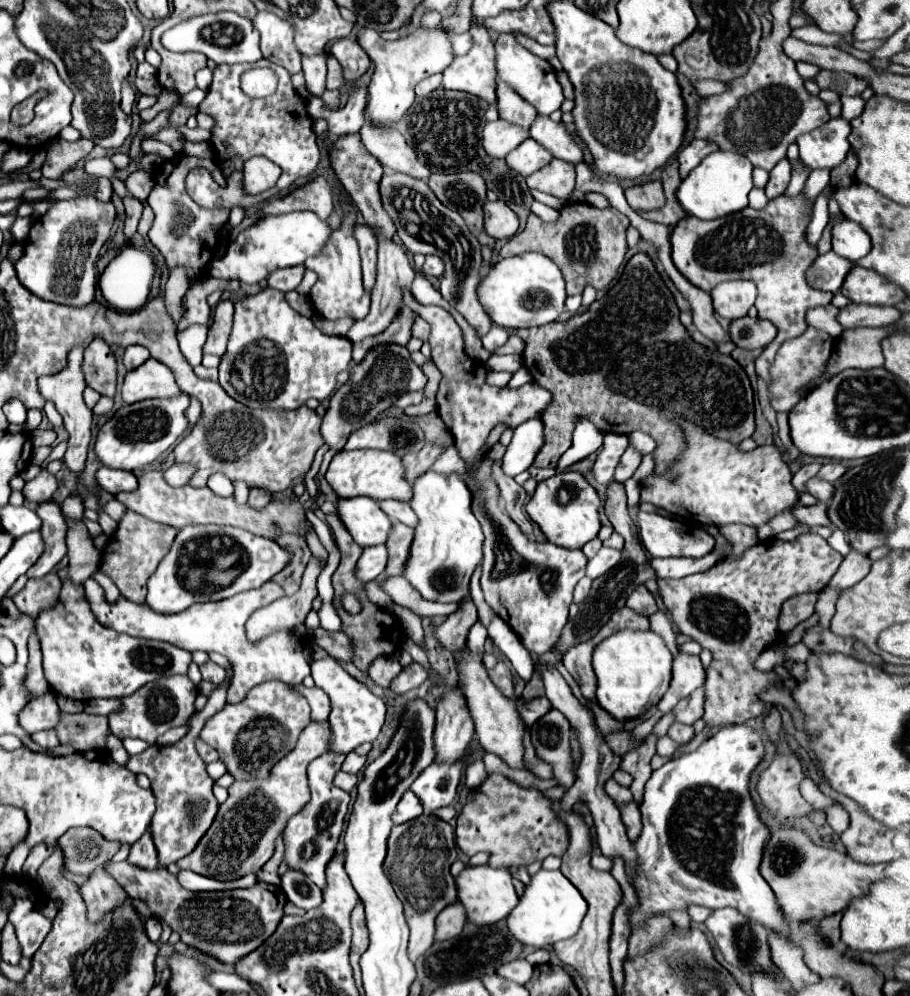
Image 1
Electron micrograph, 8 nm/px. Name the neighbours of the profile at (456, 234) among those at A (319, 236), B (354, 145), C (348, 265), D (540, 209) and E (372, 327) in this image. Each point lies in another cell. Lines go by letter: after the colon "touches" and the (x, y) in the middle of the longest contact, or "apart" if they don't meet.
A: apart
B: touches (384, 208)
C: apart
D: apart
E: touches (403, 247)

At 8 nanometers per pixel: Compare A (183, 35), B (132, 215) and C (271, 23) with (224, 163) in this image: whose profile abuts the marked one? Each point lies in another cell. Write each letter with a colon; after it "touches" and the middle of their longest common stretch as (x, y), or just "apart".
A: touches (234, 63)
B: apart
C: touches (278, 65)

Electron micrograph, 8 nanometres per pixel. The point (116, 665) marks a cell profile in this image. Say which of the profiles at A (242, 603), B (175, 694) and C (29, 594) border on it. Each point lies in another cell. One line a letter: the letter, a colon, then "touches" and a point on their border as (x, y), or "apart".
A: touches (124, 632)
B: touches (153, 681)
C: touches (56, 604)

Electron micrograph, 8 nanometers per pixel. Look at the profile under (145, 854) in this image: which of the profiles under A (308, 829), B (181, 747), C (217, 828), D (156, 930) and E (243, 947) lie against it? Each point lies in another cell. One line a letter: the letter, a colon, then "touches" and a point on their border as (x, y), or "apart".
A: apart
B: touches (154, 845)
C: apart
D: apart
E: touches (141, 866)

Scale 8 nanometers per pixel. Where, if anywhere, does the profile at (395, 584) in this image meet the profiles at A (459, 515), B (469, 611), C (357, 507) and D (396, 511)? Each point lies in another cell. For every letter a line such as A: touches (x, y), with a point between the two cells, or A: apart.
A: touches (426, 598)
B: touches (454, 612)
C: apart
D: apart

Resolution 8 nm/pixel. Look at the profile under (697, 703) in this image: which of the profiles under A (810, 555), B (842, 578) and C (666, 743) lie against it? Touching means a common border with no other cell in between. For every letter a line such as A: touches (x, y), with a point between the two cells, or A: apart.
A: touches (704, 701)
B: apart
C: apart

